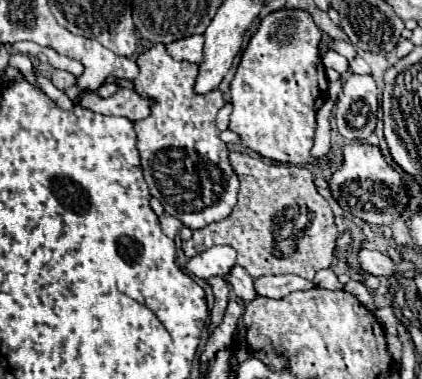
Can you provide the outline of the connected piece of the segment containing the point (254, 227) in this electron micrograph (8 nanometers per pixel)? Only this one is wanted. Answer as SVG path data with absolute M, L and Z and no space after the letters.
M239 151L229 153L229 163L241 183L237 205L227 219L195 229L191 239L183 241L183 253L191 259L213 245L231 245L237 251L237 263L253 279L295 273L313 281L317 271L331 267L337 225L329 203L313 185L313 173L307 167L267 163Z

